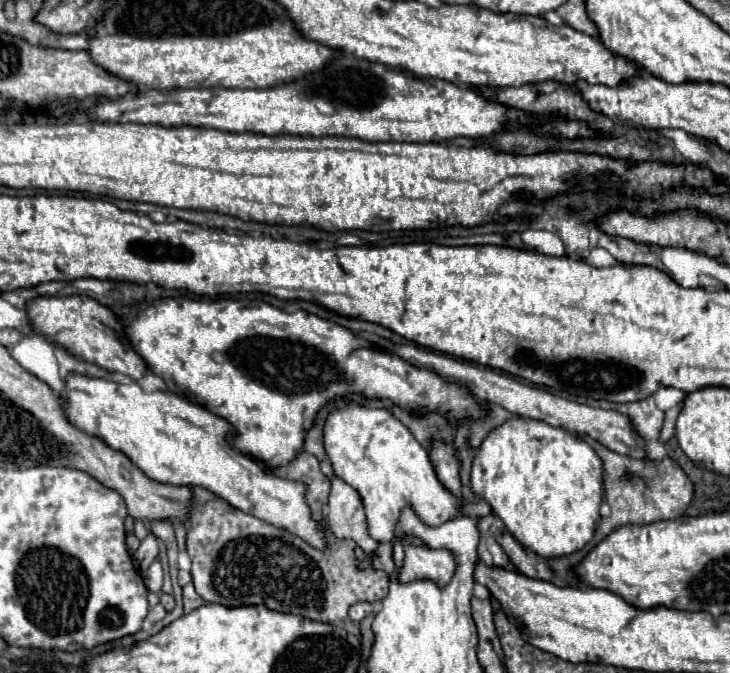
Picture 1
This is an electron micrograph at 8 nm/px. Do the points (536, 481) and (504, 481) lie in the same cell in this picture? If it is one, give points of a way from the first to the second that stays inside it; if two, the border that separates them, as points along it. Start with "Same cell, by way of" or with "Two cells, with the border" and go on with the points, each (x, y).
Same cell, by way of (528, 496)

